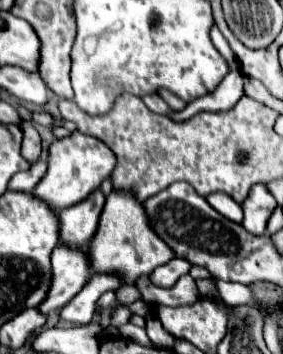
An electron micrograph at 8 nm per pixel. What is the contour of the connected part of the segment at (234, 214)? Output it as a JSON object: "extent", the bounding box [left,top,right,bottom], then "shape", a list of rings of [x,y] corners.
{"extent":[207,192,243,222],"shape":[[[215,192],[215,194],[207,196],[207,202],[209,202],[219,214],[223,214],[223,216],[229,218],[229,220],[233,220],[233,222],[241,222],[241,220],[243,220],[243,210],[241,210],[241,206],[239,206],[233,198],[229,198],[227,194]]]}

